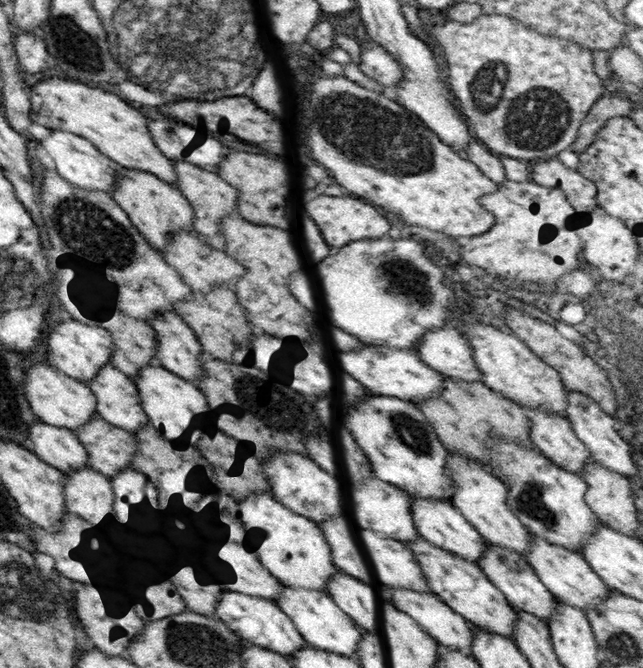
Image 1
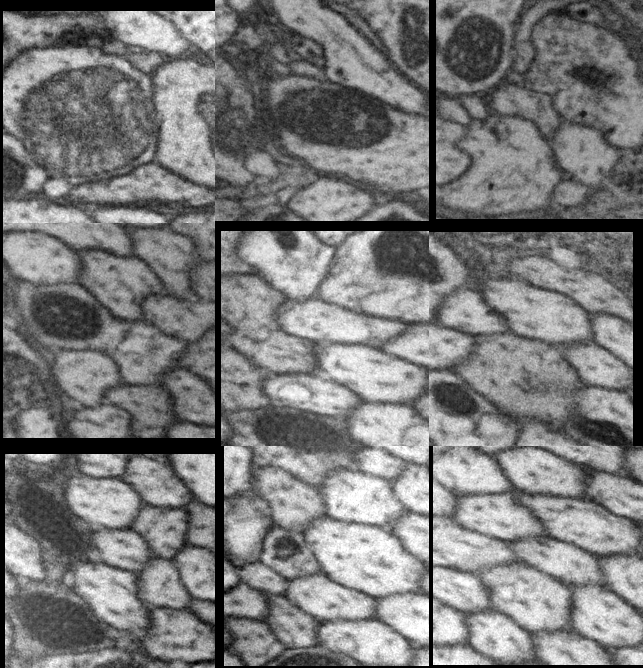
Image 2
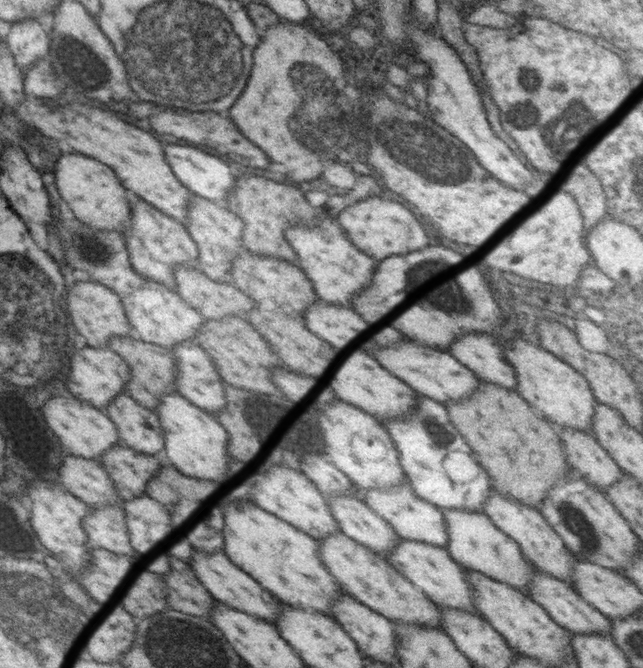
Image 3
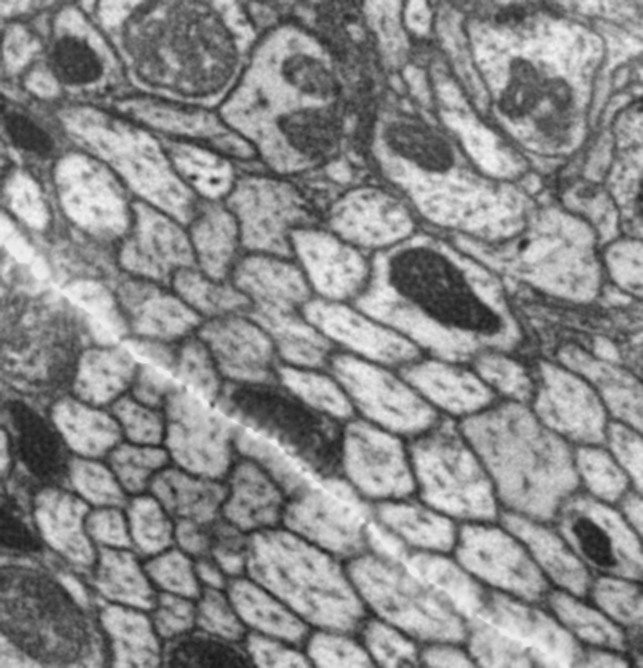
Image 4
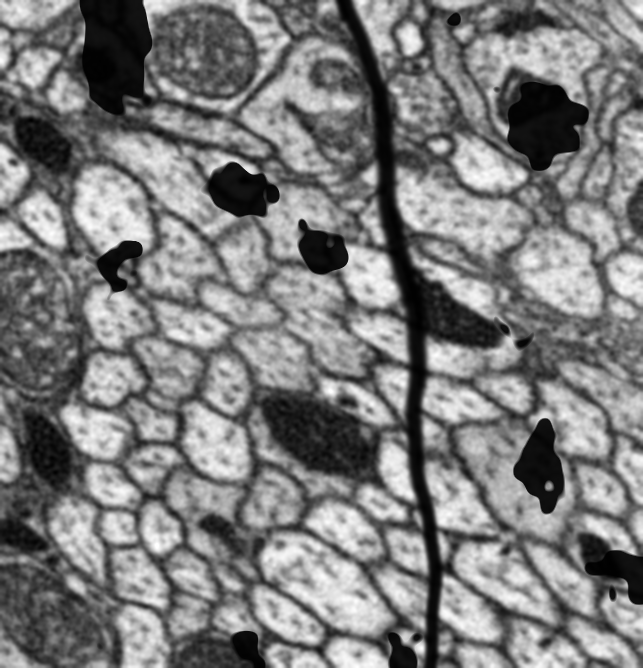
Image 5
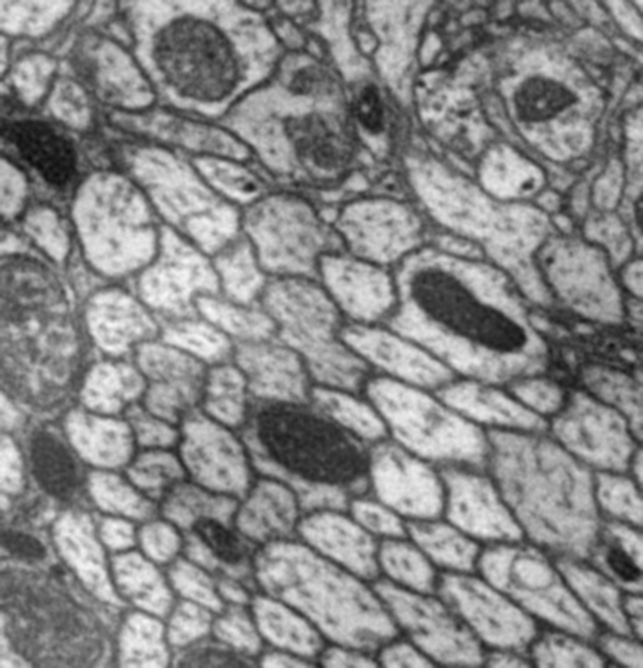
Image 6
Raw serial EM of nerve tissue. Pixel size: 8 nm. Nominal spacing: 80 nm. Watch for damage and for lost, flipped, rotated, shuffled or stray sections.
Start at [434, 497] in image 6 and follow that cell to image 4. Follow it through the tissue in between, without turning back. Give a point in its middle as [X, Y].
[375, 459]

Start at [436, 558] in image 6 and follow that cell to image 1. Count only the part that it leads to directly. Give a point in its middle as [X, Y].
[377, 506]

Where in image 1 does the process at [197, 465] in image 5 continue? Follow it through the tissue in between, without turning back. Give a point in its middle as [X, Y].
[176, 409]

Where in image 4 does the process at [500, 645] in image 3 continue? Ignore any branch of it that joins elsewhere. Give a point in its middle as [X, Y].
[505, 667]

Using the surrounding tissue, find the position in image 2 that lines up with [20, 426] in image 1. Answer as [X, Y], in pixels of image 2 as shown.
[63, 536]

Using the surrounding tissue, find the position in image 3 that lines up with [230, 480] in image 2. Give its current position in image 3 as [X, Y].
[190, 453]

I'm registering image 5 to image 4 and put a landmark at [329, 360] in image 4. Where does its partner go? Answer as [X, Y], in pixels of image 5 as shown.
[355, 360]

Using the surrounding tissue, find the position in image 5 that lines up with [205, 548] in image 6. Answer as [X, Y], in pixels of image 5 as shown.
[216, 546]

